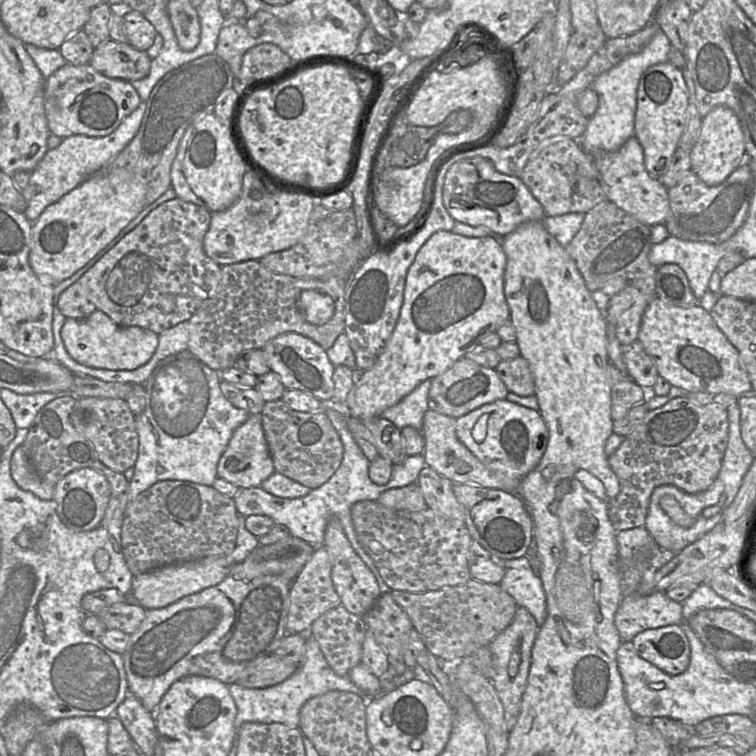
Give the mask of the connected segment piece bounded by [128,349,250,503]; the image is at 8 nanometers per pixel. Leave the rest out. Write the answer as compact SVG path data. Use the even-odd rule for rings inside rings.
M188 349L162 359L149 378L141 383L145 390L145 408L135 417L139 437L134 475L129 481L128 503L153 484L180 480L212 486L217 478L217 464L234 431L250 414L234 407L220 389L221 374L204 364Z

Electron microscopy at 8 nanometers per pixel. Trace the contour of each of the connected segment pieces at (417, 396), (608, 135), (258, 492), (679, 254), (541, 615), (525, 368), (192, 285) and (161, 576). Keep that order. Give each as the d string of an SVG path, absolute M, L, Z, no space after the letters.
M424 380L397 404L384 410L380 416L399 429L410 426L422 432L431 380Z
M659 29L641 52L626 58L595 79L591 88L598 94L599 107L589 118L587 129L579 139L586 152L614 152L634 137L637 89L641 76L651 66L667 62L670 51L671 43Z
M324 407L323 411L326 413L343 444L341 464L331 478L320 487L312 489L306 496L293 499L274 496L261 487L239 488L233 497L233 502L239 514L245 517L250 515L267 516L272 519L275 524L286 526L290 532L290 536L302 539L313 547L324 545L324 534L327 524L332 518L337 518L353 550L375 576L381 594L387 593L389 591L388 586L383 581L370 556L357 539L351 519L351 507L354 503L361 500L376 501L386 490L415 483L420 471L427 465L422 454L406 456L400 464L393 466L391 477L386 484L374 484L368 476L370 462L364 456L346 426L346 416L348 414L337 411L336 409Z
M735 233L719 244L686 241L670 236L660 243L653 244L649 252L649 261L656 268L667 263L680 266L694 295L700 300L708 290L709 280L720 259L733 252L733 247L739 244L735 241L739 234Z
M528 556L503 560L503 564L505 573L500 581L501 588L518 606L527 609L540 627L547 617L546 596L542 581Z
M520 355L501 361L495 371L509 392L518 396L534 396L535 381L529 362Z
M179 198L166 201L152 210L134 229L121 238L94 265L72 285L66 288L58 298L57 307L66 318L84 319L95 311L105 313L119 326L137 326L160 334L164 330L189 320L203 304L212 298L221 279L221 266L208 257L203 248L203 239L209 228L212 213L203 206L185 202Z
M208 557L194 562L163 566L134 576L130 593L146 610L163 608L185 596L219 584L227 577L229 570L230 568L220 565L214 558Z

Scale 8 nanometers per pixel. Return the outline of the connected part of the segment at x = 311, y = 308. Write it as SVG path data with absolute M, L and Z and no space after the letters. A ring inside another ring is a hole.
M303 290L297 300L297 307L305 320L313 325L323 325L334 313L332 299L317 290Z

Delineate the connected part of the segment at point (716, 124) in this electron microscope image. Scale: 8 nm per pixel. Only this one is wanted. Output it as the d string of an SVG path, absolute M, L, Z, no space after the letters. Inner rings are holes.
M717 106L702 118L698 138L690 151L691 170L707 186L721 184L746 159L743 132L735 113Z

